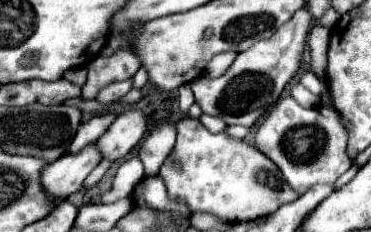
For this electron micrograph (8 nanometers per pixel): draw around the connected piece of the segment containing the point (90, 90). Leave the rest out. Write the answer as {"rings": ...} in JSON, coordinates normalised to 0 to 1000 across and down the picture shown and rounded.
{"rings":[[[323,211],[302,246],[253,246],[237,280],[237,341],[221,375],[221,427],[259,427],[264,392],[307,349],[350,341],[372,297],[377,263],[345,211]]]}

